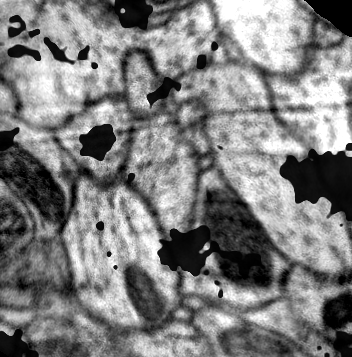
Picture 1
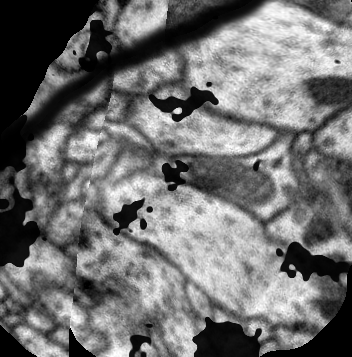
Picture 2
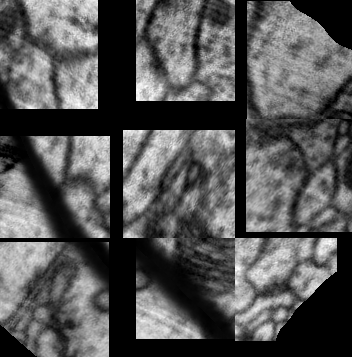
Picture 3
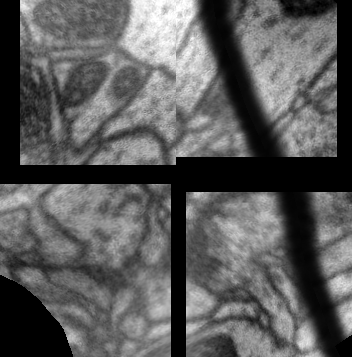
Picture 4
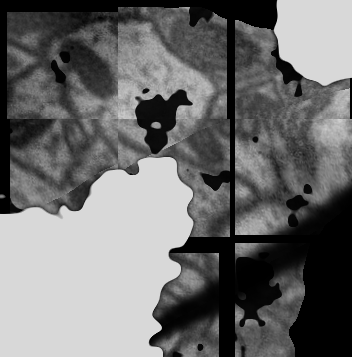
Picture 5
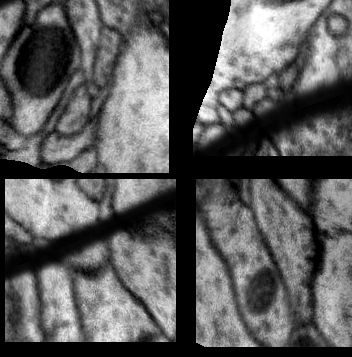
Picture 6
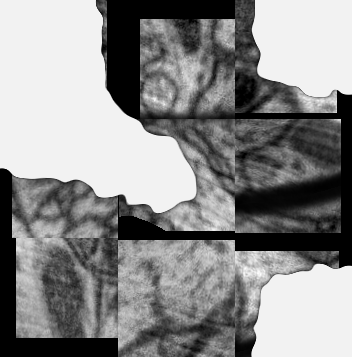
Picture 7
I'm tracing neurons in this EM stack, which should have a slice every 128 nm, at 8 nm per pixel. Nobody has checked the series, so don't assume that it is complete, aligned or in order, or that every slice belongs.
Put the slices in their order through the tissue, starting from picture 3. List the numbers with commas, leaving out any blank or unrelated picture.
3, 6, 7, 4, 5, 2, 1

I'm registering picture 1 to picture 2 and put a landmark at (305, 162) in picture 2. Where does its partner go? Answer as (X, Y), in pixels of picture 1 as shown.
(220, 306)

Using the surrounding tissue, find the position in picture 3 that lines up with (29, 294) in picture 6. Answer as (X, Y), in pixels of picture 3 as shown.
(153, 224)

